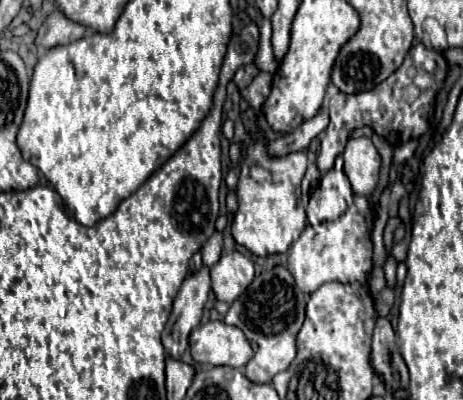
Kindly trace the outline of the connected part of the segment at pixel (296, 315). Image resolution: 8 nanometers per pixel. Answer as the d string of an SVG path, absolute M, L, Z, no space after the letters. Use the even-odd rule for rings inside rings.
M275 266L269 272L261 272L247 292L239 296L231 310L225 314L225 322L239 328L247 340L255 356L245 366L245 376L255 384L267 384L275 374L283 372L295 358L295 336L305 320L305 300L307 296L295 286L291 272L283 266Z

